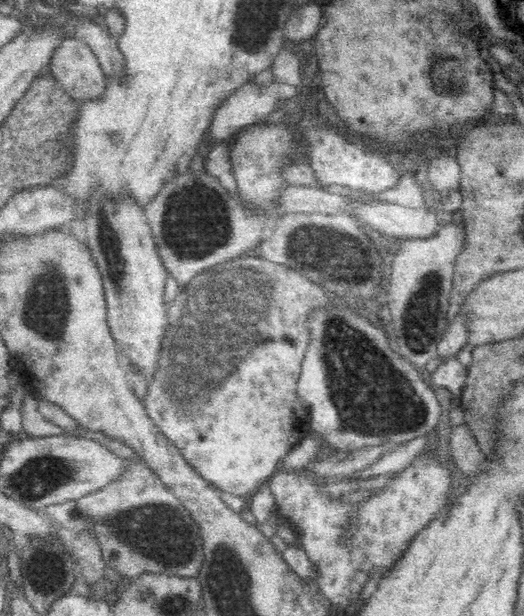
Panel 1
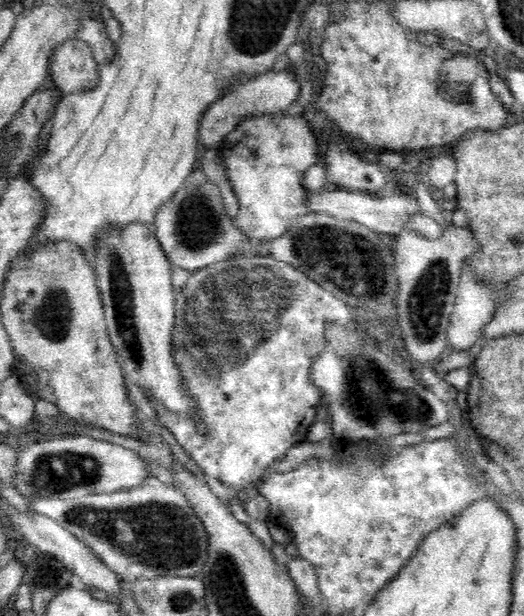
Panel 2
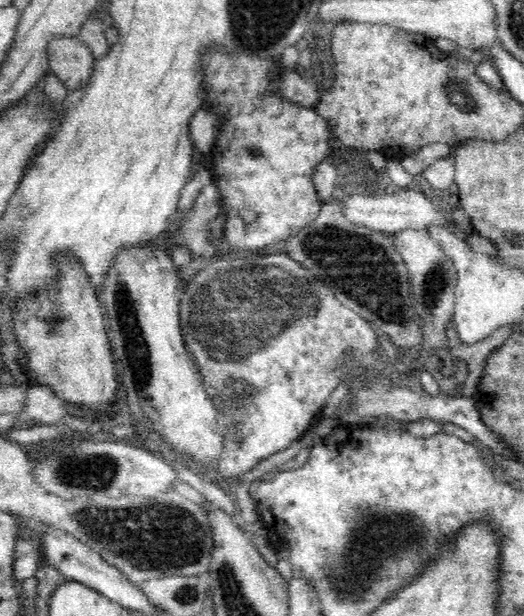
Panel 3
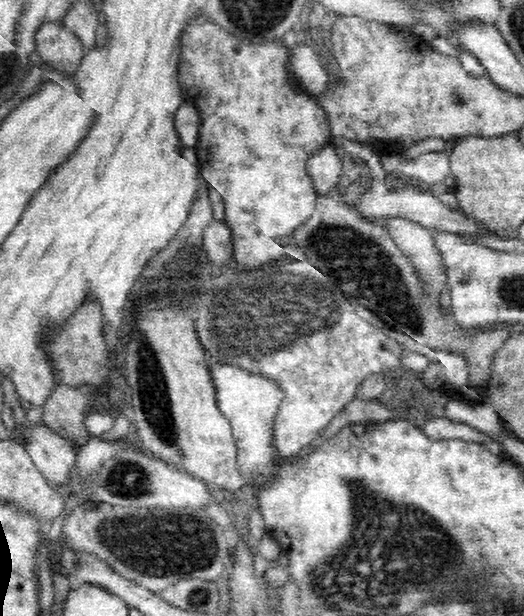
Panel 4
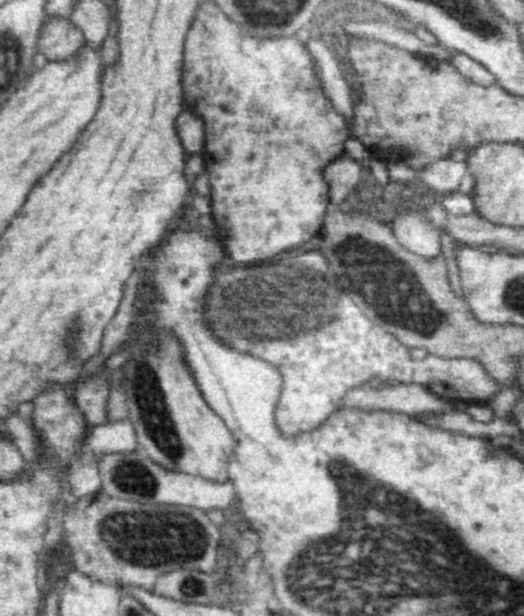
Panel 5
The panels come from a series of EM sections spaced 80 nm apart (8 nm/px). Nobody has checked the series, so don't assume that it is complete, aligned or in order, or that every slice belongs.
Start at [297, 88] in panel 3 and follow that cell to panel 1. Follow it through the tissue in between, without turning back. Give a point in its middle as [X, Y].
[253, 103]

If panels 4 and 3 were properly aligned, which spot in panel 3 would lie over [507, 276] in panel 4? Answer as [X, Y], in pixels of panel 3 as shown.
[516, 283]

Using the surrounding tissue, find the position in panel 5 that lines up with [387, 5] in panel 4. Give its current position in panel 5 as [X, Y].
[396, 12]

